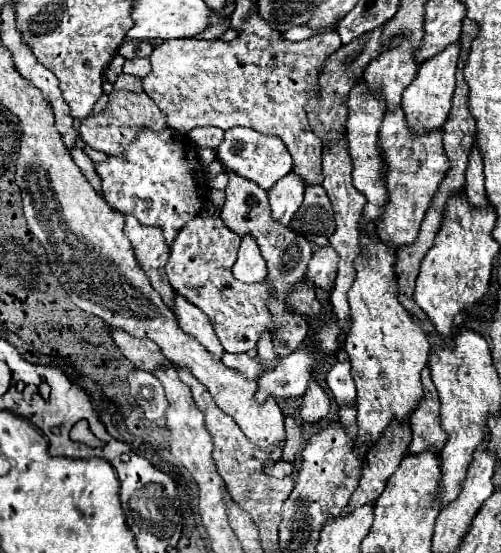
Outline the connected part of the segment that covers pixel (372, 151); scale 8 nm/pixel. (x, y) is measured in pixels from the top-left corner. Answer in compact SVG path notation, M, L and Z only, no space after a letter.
M360 82L356 86L356 90L350 92L348 96L348 120L346 120L346 136L348 136L348 144L350 144L350 156L352 156L352 164L354 164L354 186L368 198L368 204L364 208L364 220L376 222L376 218L380 216L382 206L388 202L386 196L386 188L384 182L380 180L382 170L384 170L384 162L380 158L380 148L378 148L378 128L384 116L384 102L382 98L376 98L376 94L372 94L368 90L368 86L364 82Z

